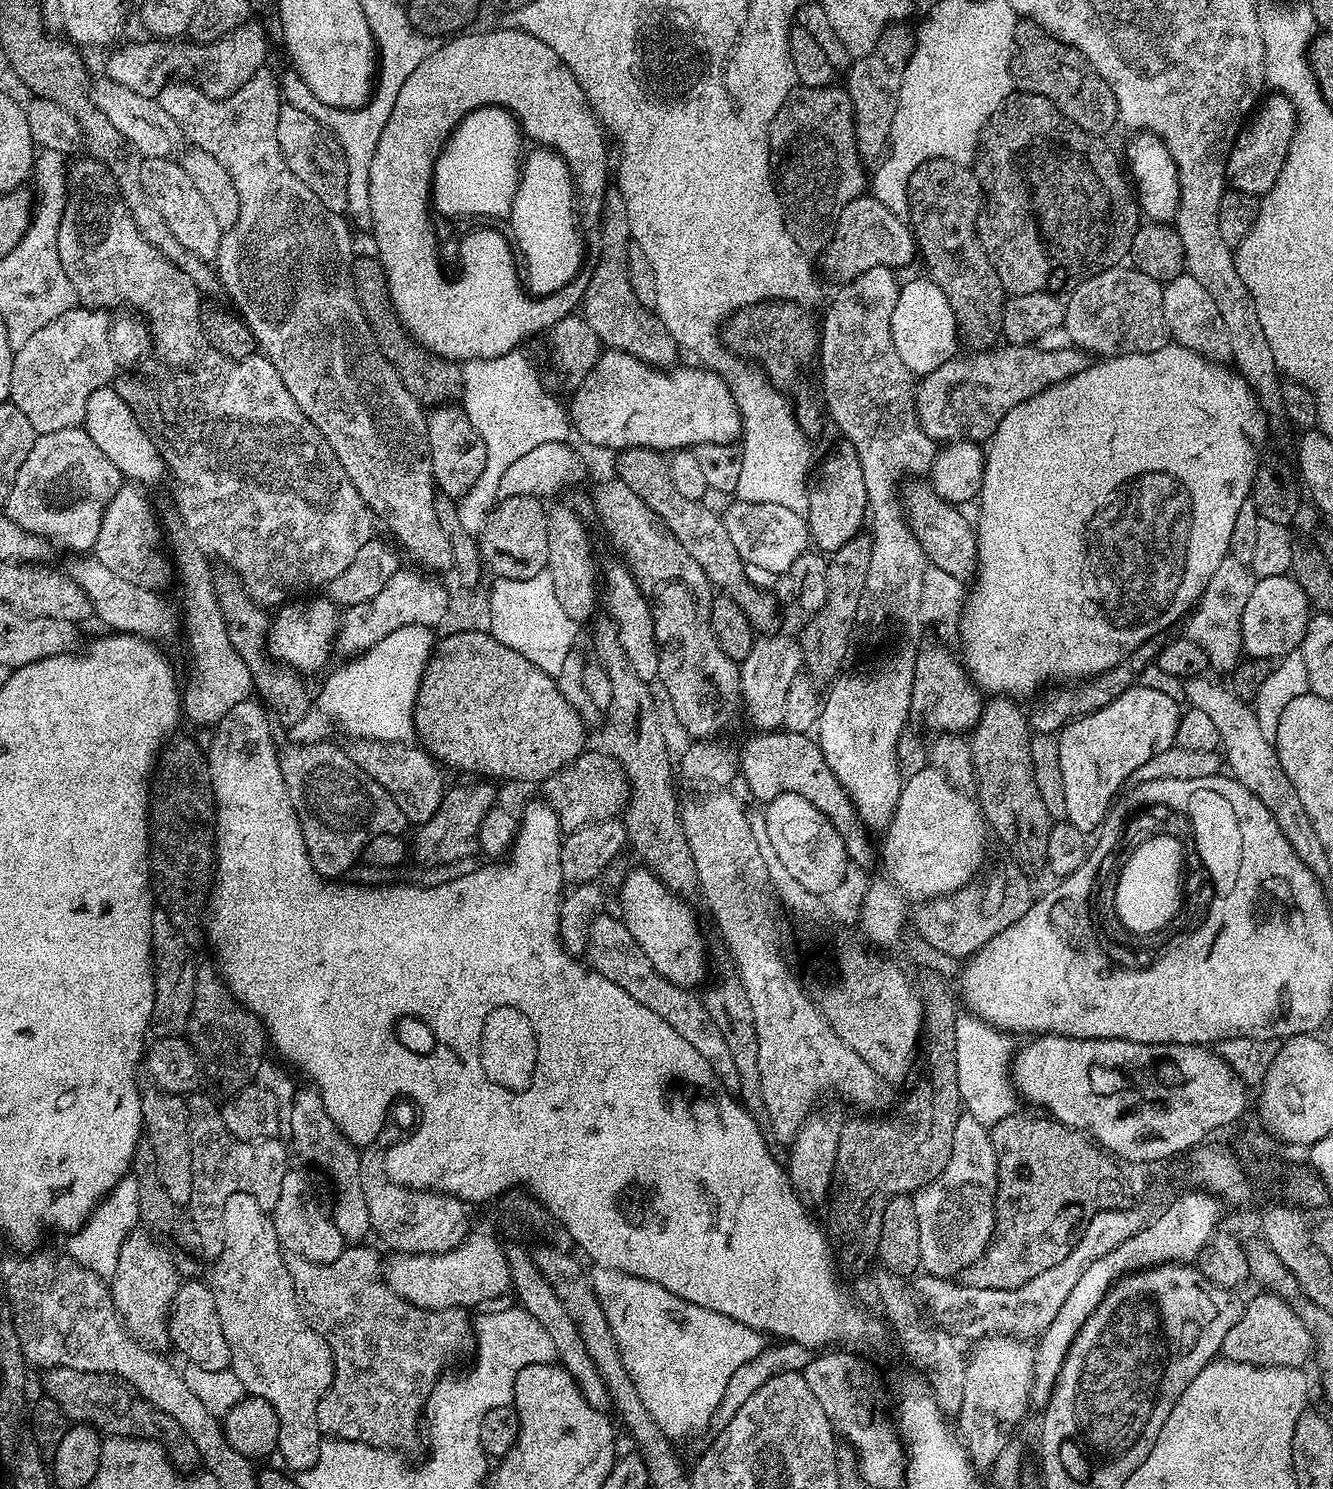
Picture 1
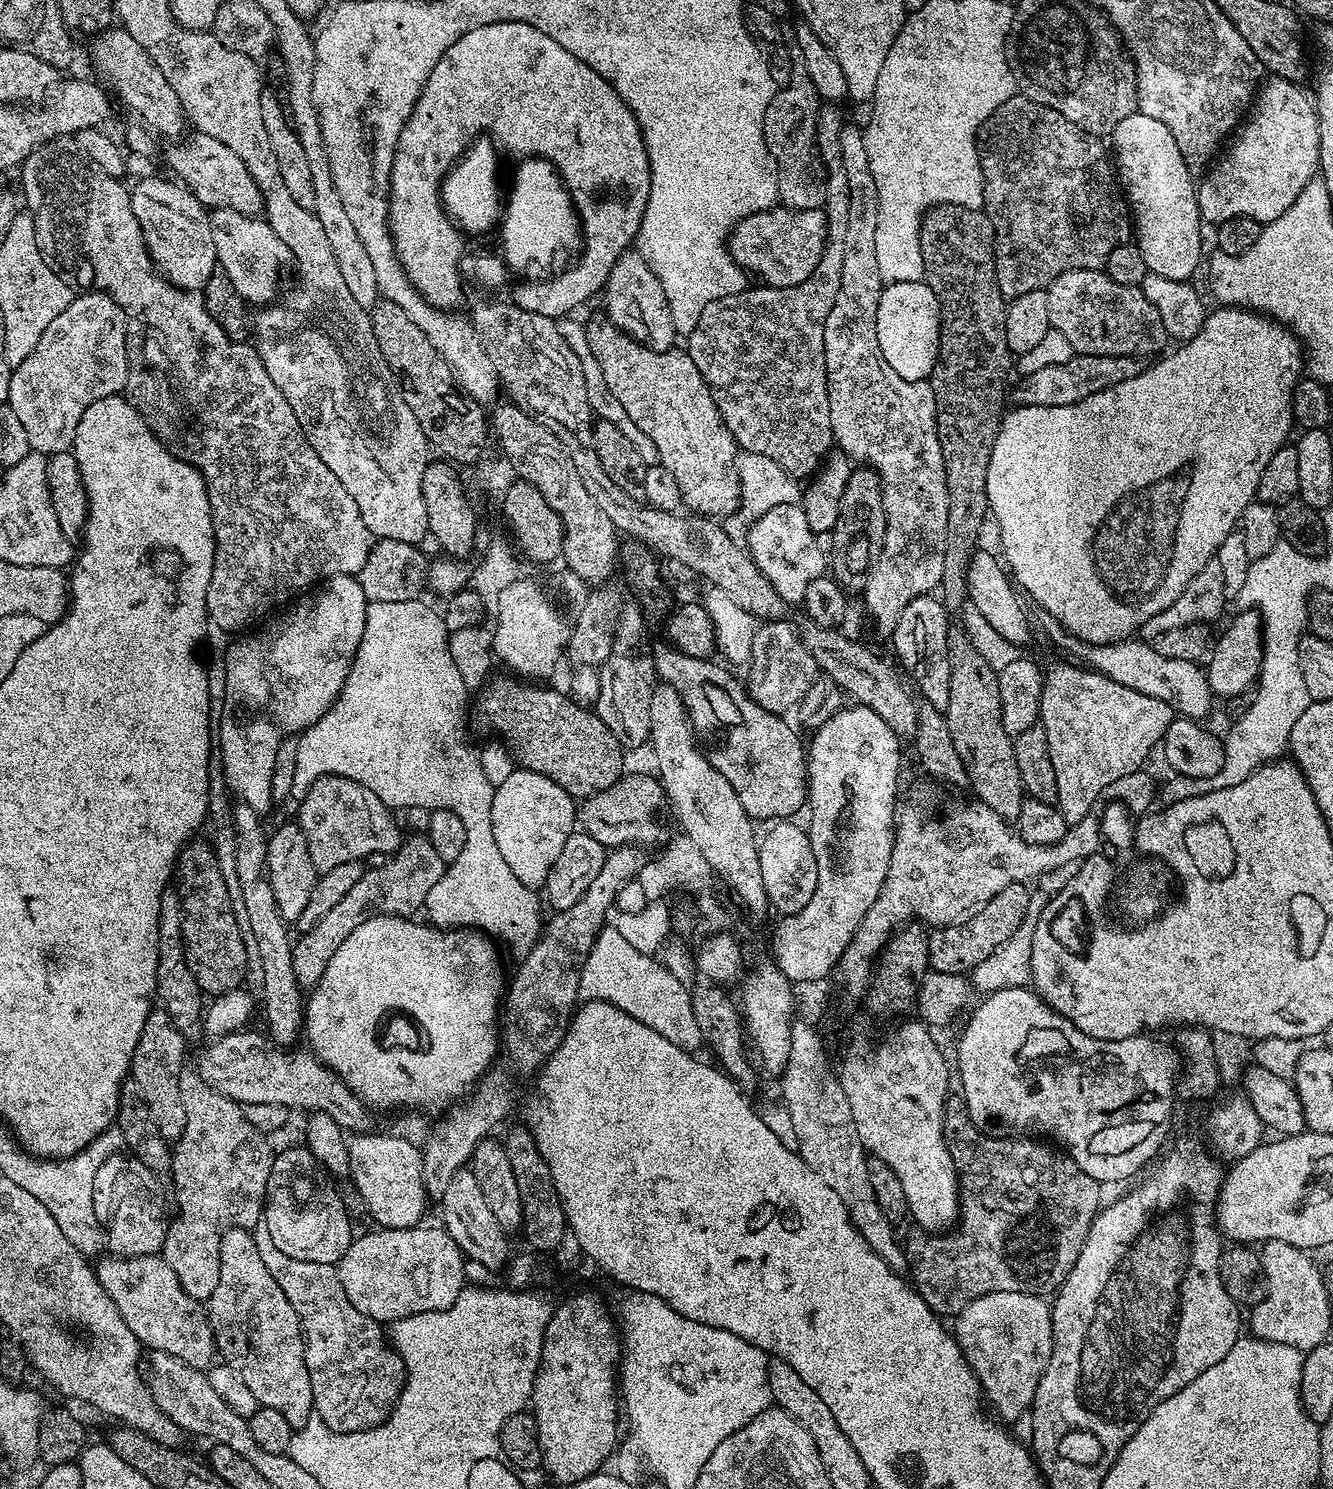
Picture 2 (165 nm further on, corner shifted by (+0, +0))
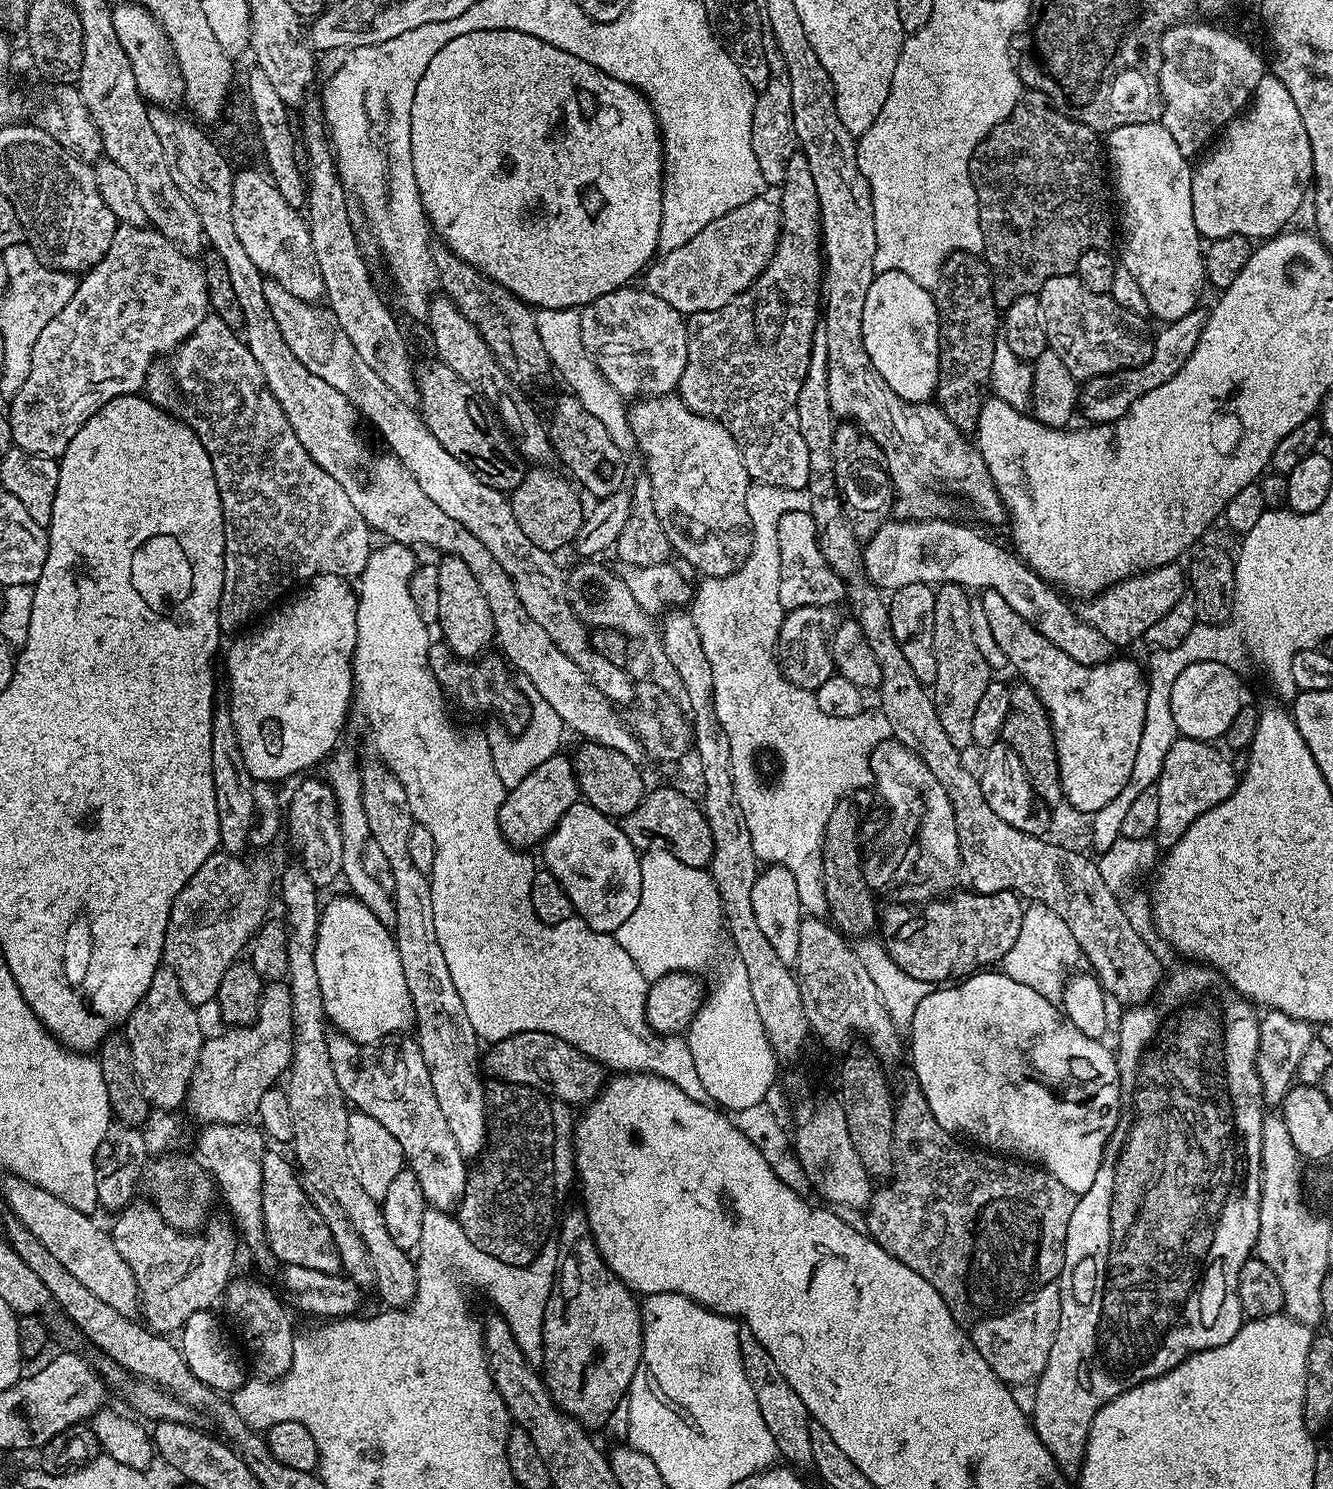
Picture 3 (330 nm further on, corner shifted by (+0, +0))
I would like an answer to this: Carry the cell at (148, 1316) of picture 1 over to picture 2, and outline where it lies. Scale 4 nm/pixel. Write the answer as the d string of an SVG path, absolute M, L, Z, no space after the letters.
M116 1153L107 1159L103 1169L108 1172L110 1190L108 1192L108 1208L110 1218L106 1220L106 1246L117 1256L140 1257L155 1256L163 1251L167 1236L168 1214L164 1212L164 1196L160 1186L161 1181L155 1172L146 1167L131 1154Z

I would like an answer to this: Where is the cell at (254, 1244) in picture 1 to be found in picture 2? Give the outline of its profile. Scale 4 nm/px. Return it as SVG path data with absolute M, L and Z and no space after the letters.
M231 1228L224 1234L218 1286L206 1302L206 1311L219 1359L246 1382L257 1405L278 1410L293 1430L303 1428L314 1414L310 1374L304 1361L304 1332L290 1298L282 1294L282 1286L266 1270L249 1229Z

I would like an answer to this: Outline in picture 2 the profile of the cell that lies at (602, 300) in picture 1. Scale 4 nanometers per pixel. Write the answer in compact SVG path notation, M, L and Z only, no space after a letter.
M606 318L587 321L586 327L590 354L594 354L598 370L602 370L608 393L616 400L619 411L624 416L628 415L629 422L656 447L655 459L666 470L670 470L670 474L674 474L683 507L705 517L731 517L740 507L740 479L736 465L738 445L720 417L720 411L712 397L712 388L702 378L698 366L694 366L687 351L659 352L648 348L632 336L627 336Z

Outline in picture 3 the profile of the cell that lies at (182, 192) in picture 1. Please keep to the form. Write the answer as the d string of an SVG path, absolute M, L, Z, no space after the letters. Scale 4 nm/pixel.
M121 223L117 227L114 238L108 244L104 257L93 268L89 268L87 272L83 273L82 279L77 283L74 290L74 298L70 298L70 302L66 302L66 306L62 306L62 314L58 314L58 318L54 318L54 322L50 322L50 326L46 326L46 330L42 330L38 342L34 342L34 358L30 358L30 375L26 378L26 382L22 382L22 390L18 390L18 394L14 394L14 398L7 405L8 409L6 409L8 424L12 428L12 442L15 447L21 448L21 450L30 454L59 458L63 456L66 446L70 446L74 434L78 434L78 430L82 430L85 422L99 408L106 406L106 402L110 402L119 396L130 396L139 393L143 389L144 382L148 379L148 371L155 363L153 361L156 354L165 353L167 355L174 352L175 348L186 337L194 334L198 322L202 322L204 317L209 315L210 305L204 269L197 261L195 264L192 260L195 259L189 253L181 250L171 240L168 240L163 233L152 226Z

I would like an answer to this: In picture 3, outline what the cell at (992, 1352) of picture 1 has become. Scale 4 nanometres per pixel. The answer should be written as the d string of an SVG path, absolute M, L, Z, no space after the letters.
M1053 1282L1036 1289L1031 1298L1025 1299L1013 1311L1017 1311L1013 1316L989 1314L976 1321L971 1325L970 1335L978 1354L986 1358L994 1374L998 1374L998 1378L1005 1384L1032 1384L1040 1379L1046 1358L1050 1358L1050 1346L1054 1346L1054 1334L1058 1334L1061 1310L1060 1286Z

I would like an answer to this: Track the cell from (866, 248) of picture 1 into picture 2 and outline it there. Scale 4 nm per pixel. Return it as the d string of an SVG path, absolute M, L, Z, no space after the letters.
M773 206L764 212L755 212L738 221L726 243L732 259L745 273L757 276L757 281L770 288L798 286L814 274L814 266L824 253L828 238L828 217L823 207L794 210Z

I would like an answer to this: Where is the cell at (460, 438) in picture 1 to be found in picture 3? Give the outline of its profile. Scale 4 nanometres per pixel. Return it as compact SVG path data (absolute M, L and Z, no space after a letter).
M445 555L444 561L438 564L438 629L442 635L443 643L450 646L453 656L461 660L471 660L489 651L488 643L493 643L496 635L494 618L490 614L490 602L486 602L486 594L482 594L482 586L474 578L470 566L458 556Z

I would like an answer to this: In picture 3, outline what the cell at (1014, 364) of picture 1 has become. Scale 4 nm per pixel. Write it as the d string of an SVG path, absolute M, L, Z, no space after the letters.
M1200 308L1193 309L1190 314L1182 318L1165 323L1164 328L1154 336L1152 345L1152 357L1142 366L1127 368L1121 372L1111 372L1105 376L1095 376L1093 380L1083 381L1078 392L1078 408L1084 411L1085 421L1092 424L1113 424L1118 418L1122 418L1150 390L1158 390L1162 382L1170 382L1182 366L1186 366L1186 358L1193 353L1194 347L1198 344L1202 330L1205 328L1207 313Z

